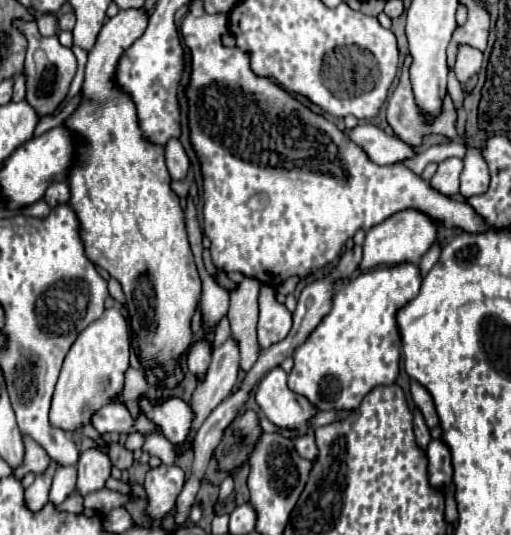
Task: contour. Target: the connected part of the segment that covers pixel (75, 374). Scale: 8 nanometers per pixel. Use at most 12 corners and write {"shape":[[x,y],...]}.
{"shape":[[119,307],[79,333],[51,425],[89,423],[121,391],[131,357]]}

